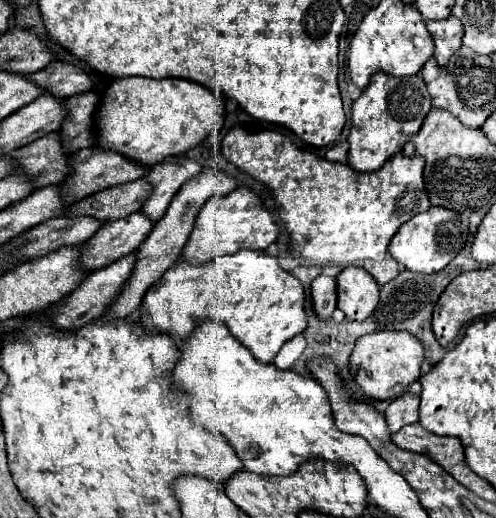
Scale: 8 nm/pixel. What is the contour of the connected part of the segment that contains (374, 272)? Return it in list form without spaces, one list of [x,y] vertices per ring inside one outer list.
[[[391,256],[385,258],[385,260],[381,260],[381,262],[371,262],[371,260],[367,260],[367,262],[363,264],[363,268],[377,280],[379,286],[387,284],[389,280],[393,280],[393,278],[399,274],[399,264],[397,264]]]

